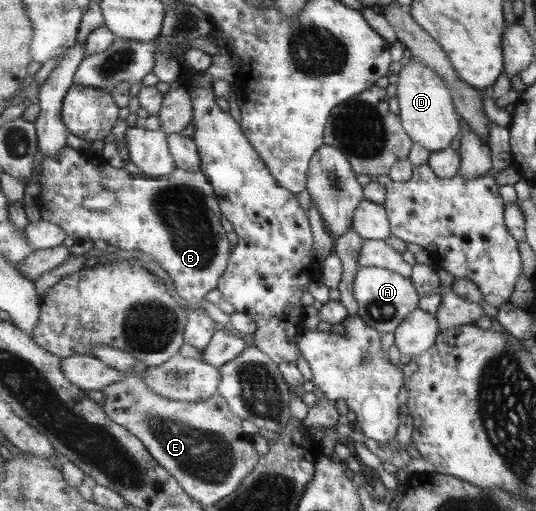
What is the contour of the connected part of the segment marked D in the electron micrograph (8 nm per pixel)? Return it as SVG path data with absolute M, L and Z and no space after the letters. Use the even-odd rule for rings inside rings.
M411 56L409 62L402 62L398 83L400 112L405 131L414 139L415 143L423 146L427 151L441 151L449 147L449 143L459 135L459 117L451 105L449 89L443 80L430 67Z

